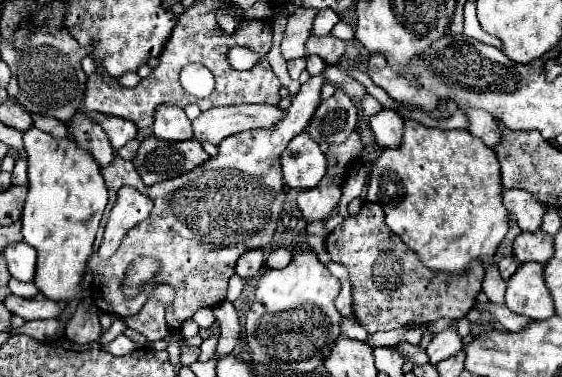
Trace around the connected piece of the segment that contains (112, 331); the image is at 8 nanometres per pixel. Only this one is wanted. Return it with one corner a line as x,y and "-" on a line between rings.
114,319
112,325
110,325
102,335
100,335
100,345
108,345
108,343
114,341
114,339
124,331
124,329
126,329
126,325
124,325
120,319

